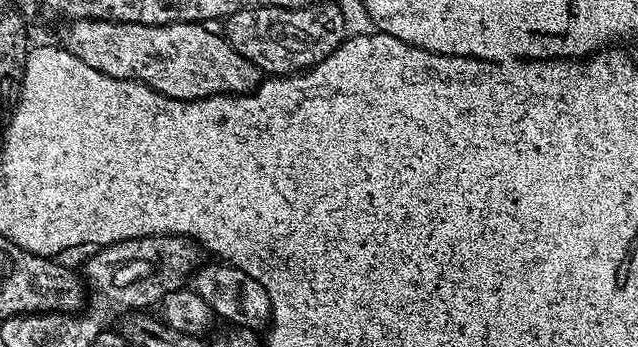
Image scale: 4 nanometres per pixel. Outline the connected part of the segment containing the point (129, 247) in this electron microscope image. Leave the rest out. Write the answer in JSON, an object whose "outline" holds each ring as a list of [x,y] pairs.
{"outline":[[[145,235],[141,239],[122,239],[119,243],[111,243],[108,247],[98,248],[87,259],[82,274],[88,288],[95,290],[95,295],[103,303],[111,307],[127,307],[123,309],[151,309],[169,293],[180,290],[183,283],[192,278],[193,272],[200,266],[201,248],[193,239],[184,239],[182,235]]]}

